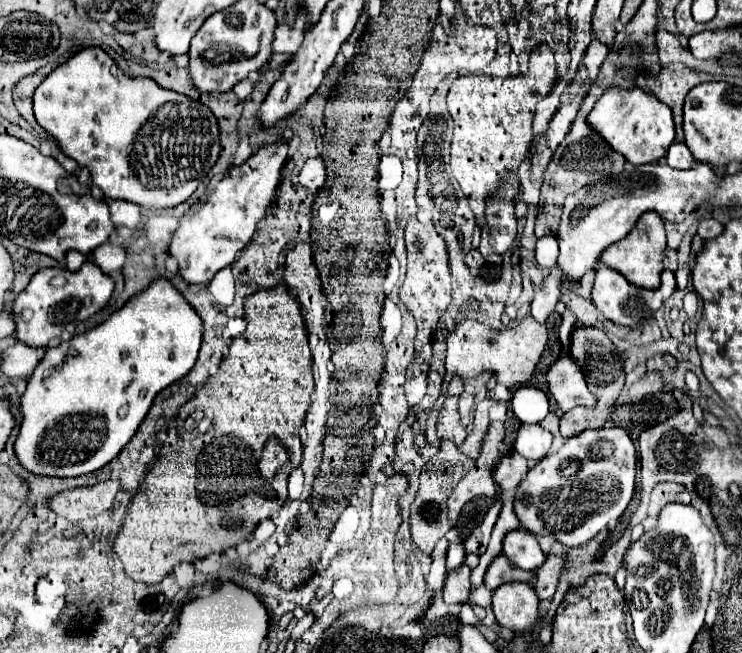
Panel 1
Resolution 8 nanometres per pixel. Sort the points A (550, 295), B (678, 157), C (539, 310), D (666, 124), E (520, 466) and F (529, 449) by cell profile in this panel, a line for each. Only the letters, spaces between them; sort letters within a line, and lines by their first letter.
A C
B
D
E
F

